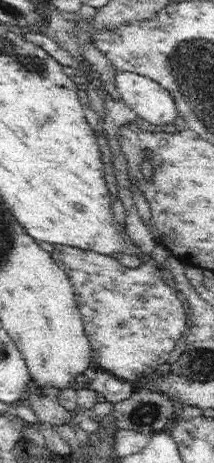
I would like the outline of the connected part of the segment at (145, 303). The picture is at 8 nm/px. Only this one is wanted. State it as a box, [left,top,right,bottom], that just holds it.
[51,241,188,391]

